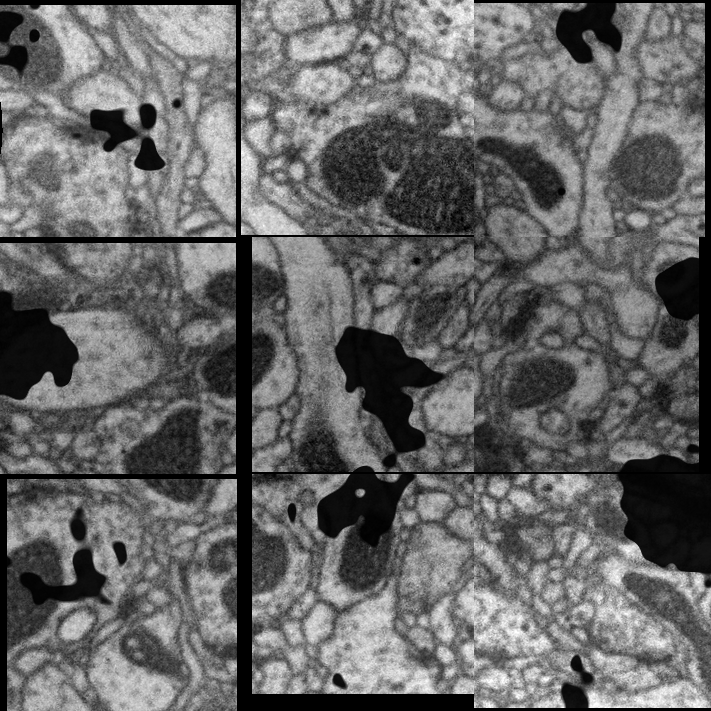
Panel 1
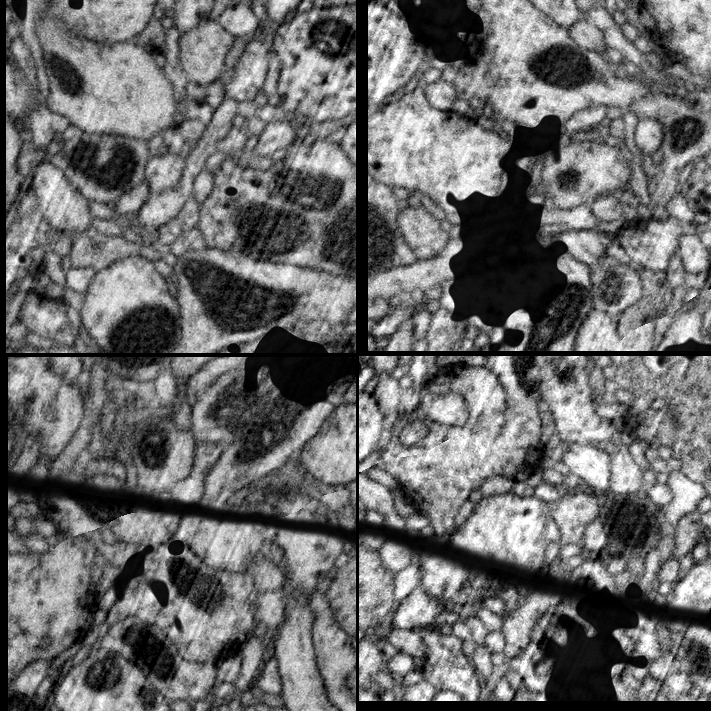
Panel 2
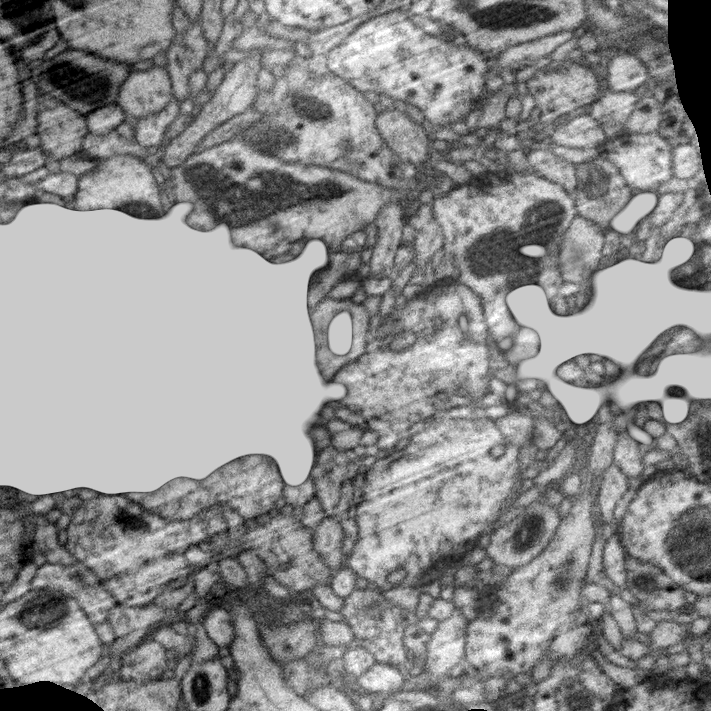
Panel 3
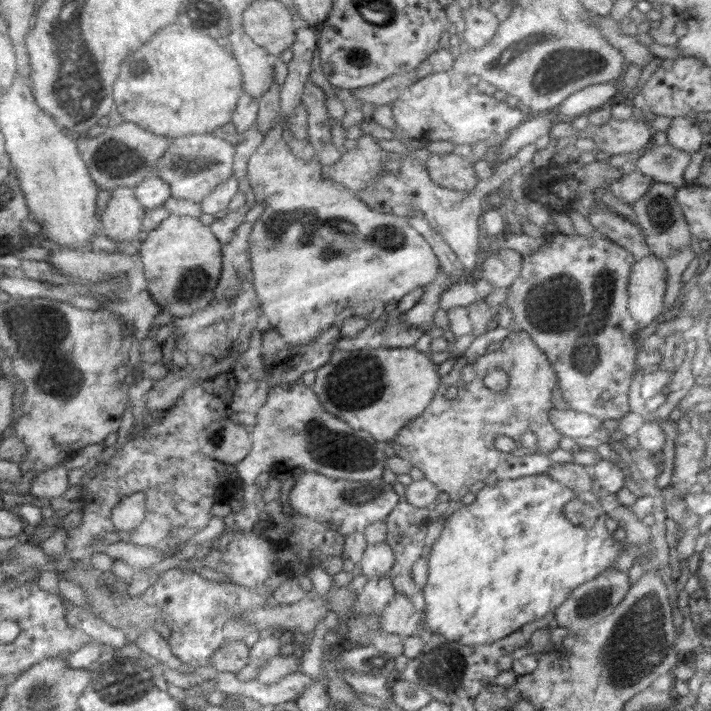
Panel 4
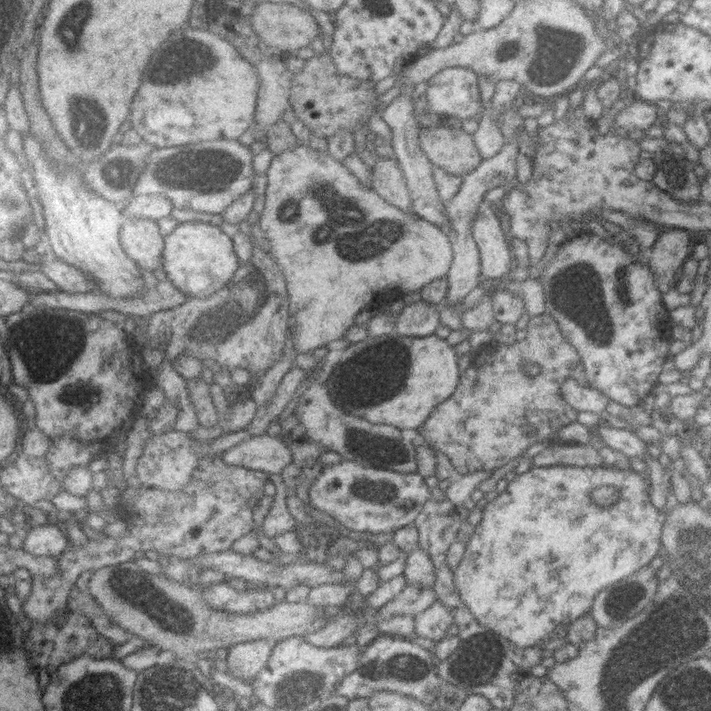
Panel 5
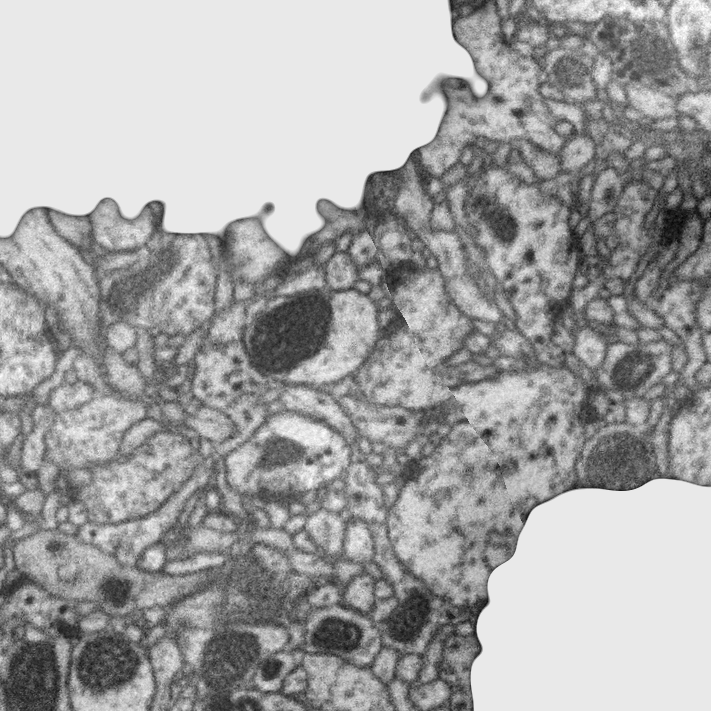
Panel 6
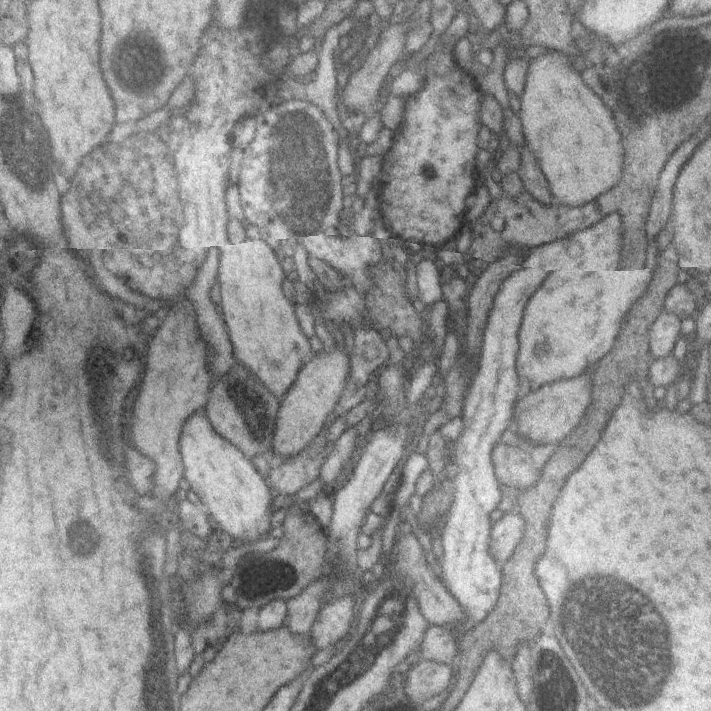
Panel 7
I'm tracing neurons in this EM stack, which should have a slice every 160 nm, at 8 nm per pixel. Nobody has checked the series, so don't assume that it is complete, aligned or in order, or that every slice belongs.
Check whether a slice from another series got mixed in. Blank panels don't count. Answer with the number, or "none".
7

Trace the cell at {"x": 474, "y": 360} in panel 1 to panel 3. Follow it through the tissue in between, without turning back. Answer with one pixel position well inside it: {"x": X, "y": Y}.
{"x": 391, "y": 220}

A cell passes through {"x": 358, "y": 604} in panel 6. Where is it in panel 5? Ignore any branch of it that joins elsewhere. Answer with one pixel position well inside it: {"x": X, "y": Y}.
{"x": 435, "y": 624}

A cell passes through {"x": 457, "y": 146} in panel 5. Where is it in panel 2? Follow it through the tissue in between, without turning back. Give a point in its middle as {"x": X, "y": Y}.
{"x": 424, "y": 233}

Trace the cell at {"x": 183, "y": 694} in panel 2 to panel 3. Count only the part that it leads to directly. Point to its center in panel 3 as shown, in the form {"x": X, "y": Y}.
{"x": 76, "y": 581}

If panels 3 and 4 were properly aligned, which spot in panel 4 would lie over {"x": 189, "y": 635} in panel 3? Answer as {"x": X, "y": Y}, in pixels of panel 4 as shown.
{"x": 265, "y": 698}

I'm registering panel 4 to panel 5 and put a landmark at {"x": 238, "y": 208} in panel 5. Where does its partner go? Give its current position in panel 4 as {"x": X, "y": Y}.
{"x": 223, "y": 205}

